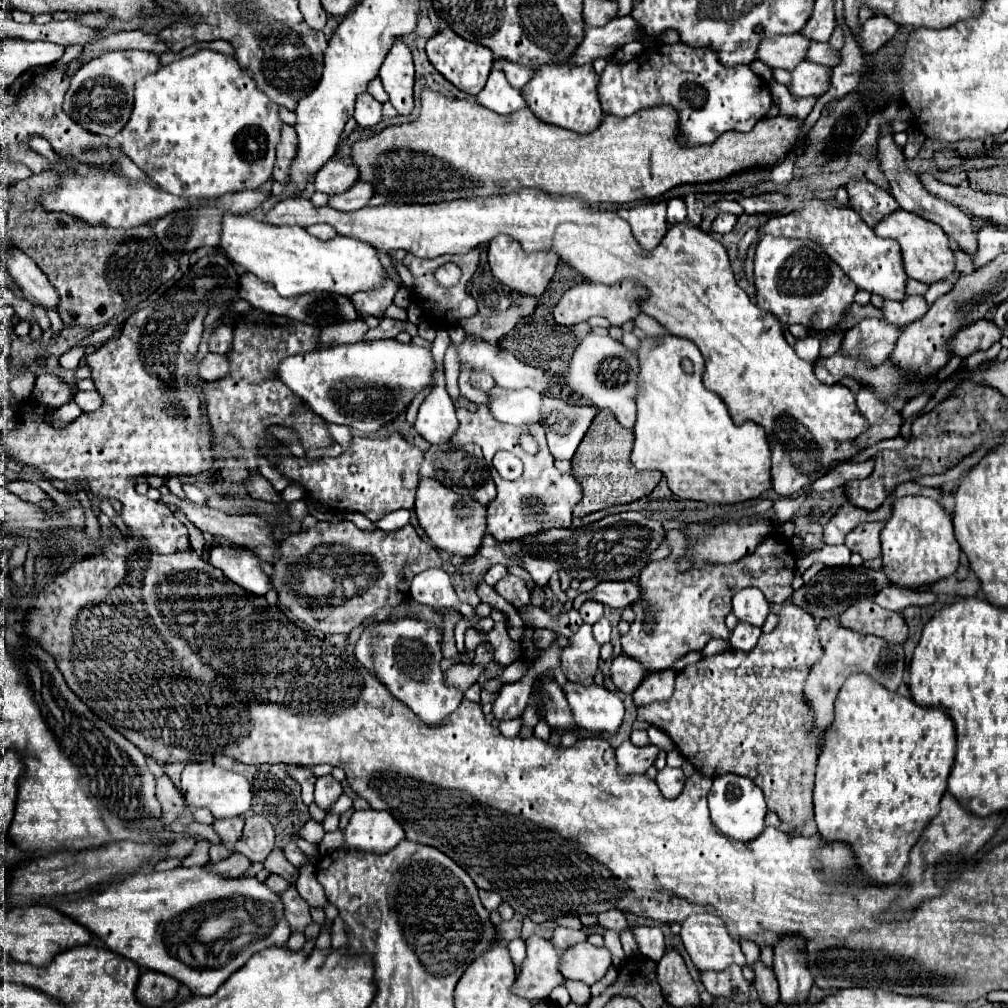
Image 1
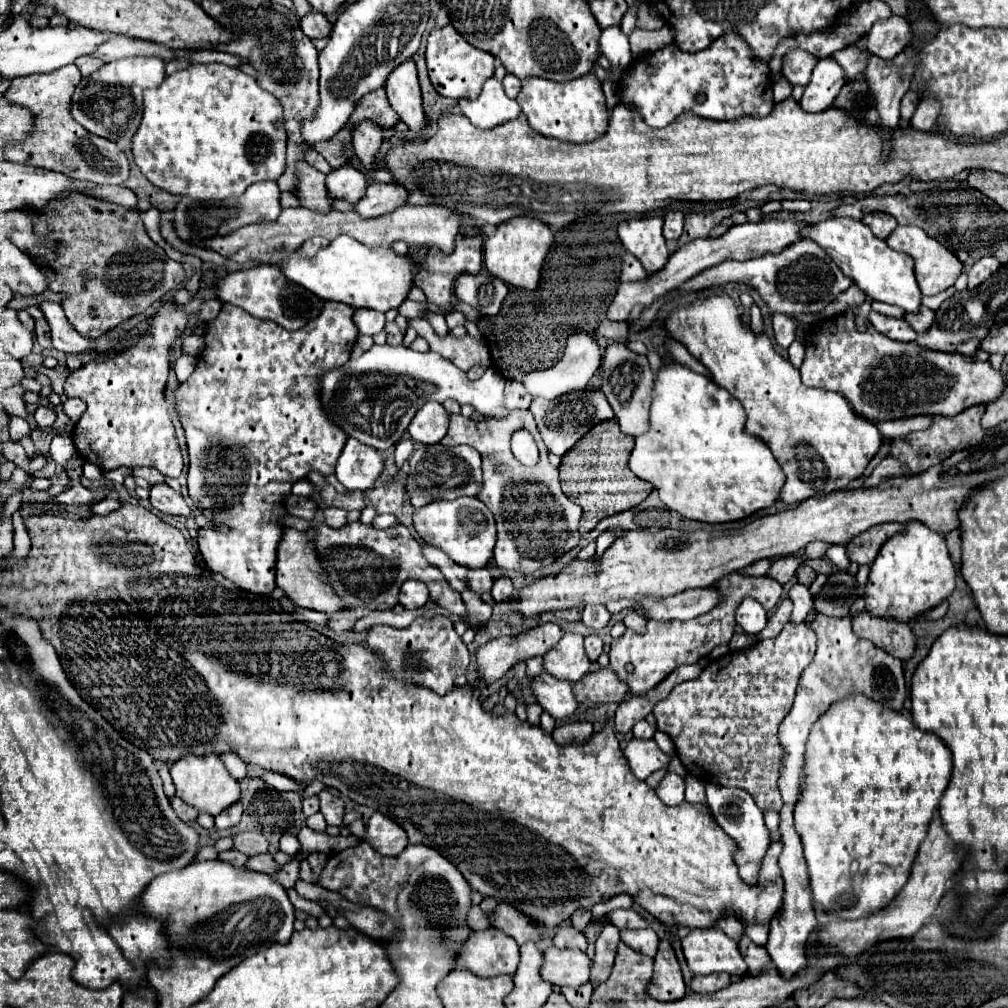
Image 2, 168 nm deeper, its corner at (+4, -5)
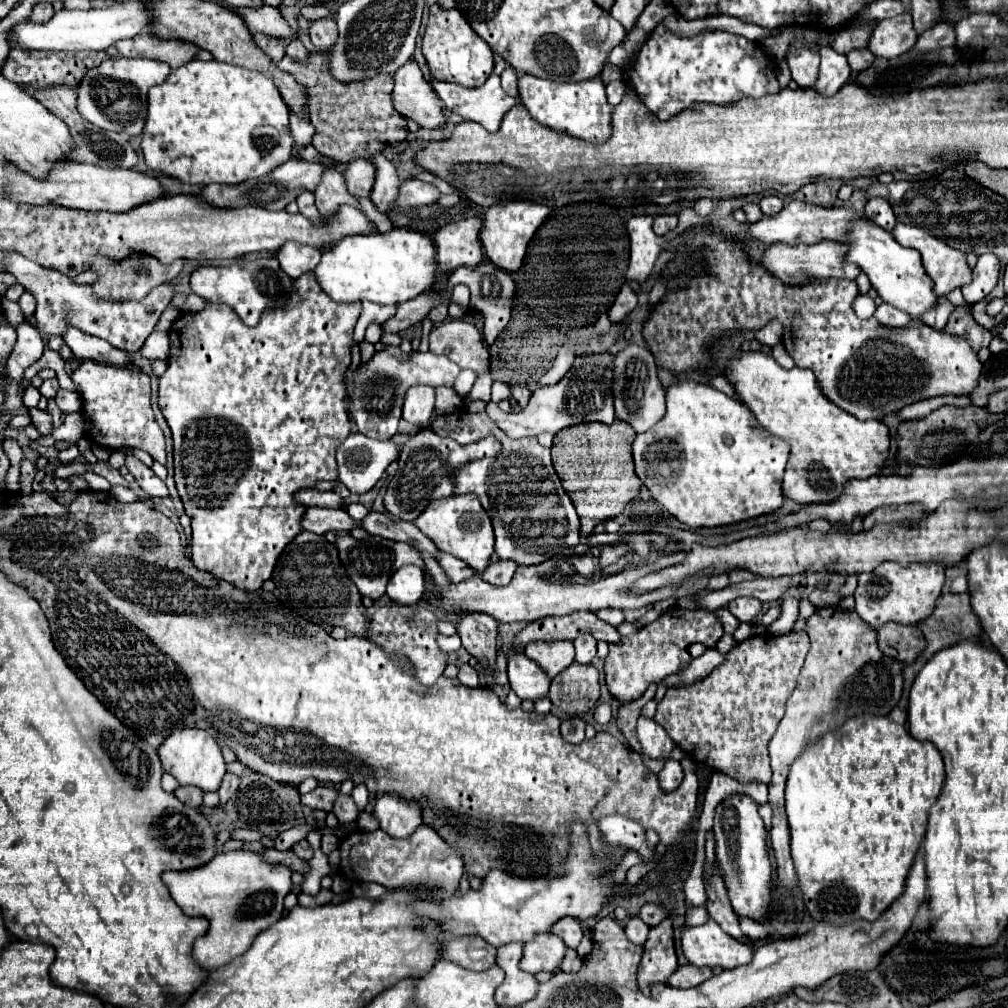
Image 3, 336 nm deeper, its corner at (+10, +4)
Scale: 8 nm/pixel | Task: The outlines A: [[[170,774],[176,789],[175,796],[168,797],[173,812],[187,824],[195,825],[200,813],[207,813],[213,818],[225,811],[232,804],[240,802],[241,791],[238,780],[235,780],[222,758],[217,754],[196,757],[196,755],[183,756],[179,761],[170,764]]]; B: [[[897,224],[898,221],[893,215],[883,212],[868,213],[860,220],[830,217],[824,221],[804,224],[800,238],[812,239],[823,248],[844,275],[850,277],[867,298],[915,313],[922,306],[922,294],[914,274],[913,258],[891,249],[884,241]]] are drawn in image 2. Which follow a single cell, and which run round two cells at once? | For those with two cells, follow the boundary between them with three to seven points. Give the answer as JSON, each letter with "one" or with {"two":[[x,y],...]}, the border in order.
{"A":{"two":[[175,796],[190,804],[199,813]]},"B":{"two":[[860,220],[876,236],[884,239]]}}

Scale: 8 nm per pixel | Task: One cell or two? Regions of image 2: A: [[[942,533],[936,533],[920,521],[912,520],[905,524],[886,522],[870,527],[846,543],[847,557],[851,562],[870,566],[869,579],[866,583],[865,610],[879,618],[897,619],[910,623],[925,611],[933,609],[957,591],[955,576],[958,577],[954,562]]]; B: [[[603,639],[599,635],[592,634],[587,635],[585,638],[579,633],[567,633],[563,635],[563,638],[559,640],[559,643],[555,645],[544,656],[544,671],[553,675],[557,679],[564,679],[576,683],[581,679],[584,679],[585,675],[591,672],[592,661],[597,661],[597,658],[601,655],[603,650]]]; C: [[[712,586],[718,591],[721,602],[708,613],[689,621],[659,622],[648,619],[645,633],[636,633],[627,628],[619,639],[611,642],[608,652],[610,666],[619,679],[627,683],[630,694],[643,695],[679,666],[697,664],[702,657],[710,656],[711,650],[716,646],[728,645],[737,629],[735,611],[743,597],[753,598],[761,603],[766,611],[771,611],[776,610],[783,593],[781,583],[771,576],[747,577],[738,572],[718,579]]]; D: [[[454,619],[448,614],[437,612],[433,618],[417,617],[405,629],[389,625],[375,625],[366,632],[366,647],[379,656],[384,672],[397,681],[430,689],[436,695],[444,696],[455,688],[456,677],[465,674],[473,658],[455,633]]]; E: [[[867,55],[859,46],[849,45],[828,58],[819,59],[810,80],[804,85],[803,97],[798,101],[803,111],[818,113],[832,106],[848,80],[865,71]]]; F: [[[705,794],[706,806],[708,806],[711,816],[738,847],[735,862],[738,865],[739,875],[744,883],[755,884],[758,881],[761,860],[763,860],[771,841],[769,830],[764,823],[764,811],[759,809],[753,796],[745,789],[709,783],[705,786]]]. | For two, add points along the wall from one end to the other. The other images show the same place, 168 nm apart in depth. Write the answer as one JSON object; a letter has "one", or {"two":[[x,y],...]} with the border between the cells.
{"A":{"two":[[904,524],[902,530],[893,534],[880,547],[870,566]]},"B":{"two":[[584,638],[583,649],[586,657],[591,662]]},"C":"one","D":"one","E":{"two":[[828,57],[834,60],[848,79]]},"F":"one"}

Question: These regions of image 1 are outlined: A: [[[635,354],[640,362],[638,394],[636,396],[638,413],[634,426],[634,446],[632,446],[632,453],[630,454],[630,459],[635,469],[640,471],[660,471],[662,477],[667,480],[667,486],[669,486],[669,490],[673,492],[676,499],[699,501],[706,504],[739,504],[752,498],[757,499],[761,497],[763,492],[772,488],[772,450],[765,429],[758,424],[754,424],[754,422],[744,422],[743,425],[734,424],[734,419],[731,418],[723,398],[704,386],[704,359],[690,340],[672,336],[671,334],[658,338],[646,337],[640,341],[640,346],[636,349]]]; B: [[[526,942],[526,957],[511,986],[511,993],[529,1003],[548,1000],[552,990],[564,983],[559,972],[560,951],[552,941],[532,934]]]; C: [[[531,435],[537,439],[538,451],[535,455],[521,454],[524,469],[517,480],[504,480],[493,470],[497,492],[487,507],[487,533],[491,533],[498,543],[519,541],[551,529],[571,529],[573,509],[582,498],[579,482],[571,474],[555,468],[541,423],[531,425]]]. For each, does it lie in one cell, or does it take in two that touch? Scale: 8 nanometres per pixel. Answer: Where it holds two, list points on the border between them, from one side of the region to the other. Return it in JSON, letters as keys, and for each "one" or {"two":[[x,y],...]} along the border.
{"A":"one","B":"one","C":"one"}

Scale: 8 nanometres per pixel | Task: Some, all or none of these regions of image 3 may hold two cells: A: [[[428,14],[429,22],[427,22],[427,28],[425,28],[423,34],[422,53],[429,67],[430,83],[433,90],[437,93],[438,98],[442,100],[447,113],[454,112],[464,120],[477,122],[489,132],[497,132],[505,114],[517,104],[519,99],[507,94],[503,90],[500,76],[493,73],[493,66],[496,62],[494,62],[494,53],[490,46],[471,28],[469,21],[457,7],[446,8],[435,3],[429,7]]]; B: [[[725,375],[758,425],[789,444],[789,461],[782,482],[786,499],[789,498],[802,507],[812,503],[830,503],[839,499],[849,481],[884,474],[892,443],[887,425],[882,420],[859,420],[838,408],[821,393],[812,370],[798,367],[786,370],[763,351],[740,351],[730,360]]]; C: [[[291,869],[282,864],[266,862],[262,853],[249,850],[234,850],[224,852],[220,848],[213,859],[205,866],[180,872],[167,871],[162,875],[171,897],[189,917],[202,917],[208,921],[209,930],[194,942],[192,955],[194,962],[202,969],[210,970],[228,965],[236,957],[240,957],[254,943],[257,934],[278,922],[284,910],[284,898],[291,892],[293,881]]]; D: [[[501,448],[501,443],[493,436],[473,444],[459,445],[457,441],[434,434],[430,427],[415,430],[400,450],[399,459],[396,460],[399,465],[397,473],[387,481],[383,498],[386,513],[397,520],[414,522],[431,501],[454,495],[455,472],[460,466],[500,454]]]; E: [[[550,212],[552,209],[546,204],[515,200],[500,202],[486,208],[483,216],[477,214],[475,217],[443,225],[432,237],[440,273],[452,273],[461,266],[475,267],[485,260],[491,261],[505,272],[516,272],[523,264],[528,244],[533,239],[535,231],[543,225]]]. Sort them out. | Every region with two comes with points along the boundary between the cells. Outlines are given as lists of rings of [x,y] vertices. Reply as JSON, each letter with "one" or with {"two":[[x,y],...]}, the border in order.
{"A":{"two":[[492,73],[477,87],[466,87],[458,83],[431,77]]},"B":"one","C":"one","D":"one","E":{"two":[[482,216],[482,228],[479,238],[485,259]]}}

